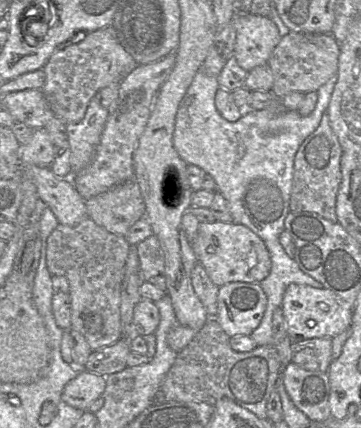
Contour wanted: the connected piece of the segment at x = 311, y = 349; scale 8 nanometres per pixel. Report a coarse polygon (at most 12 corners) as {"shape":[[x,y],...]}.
{"shape":[[332,338],[292,342],[291,361],[327,372]]}

